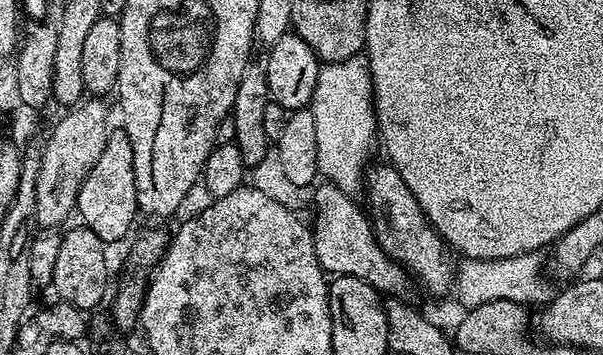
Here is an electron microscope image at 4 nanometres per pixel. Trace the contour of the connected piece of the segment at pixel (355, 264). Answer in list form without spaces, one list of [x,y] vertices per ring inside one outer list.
[[[321,184],[313,198],[317,215],[313,222],[311,221],[311,229],[315,256],[322,270],[329,276],[355,276],[371,284],[385,296],[407,289],[410,279],[406,271],[391,256],[387,256],[387,252],[383,252],[373,234],[373,223],[369,221],[366,211],[362,207],[360,210],[353,201],[354,199],[340,188],[328,184]]]

